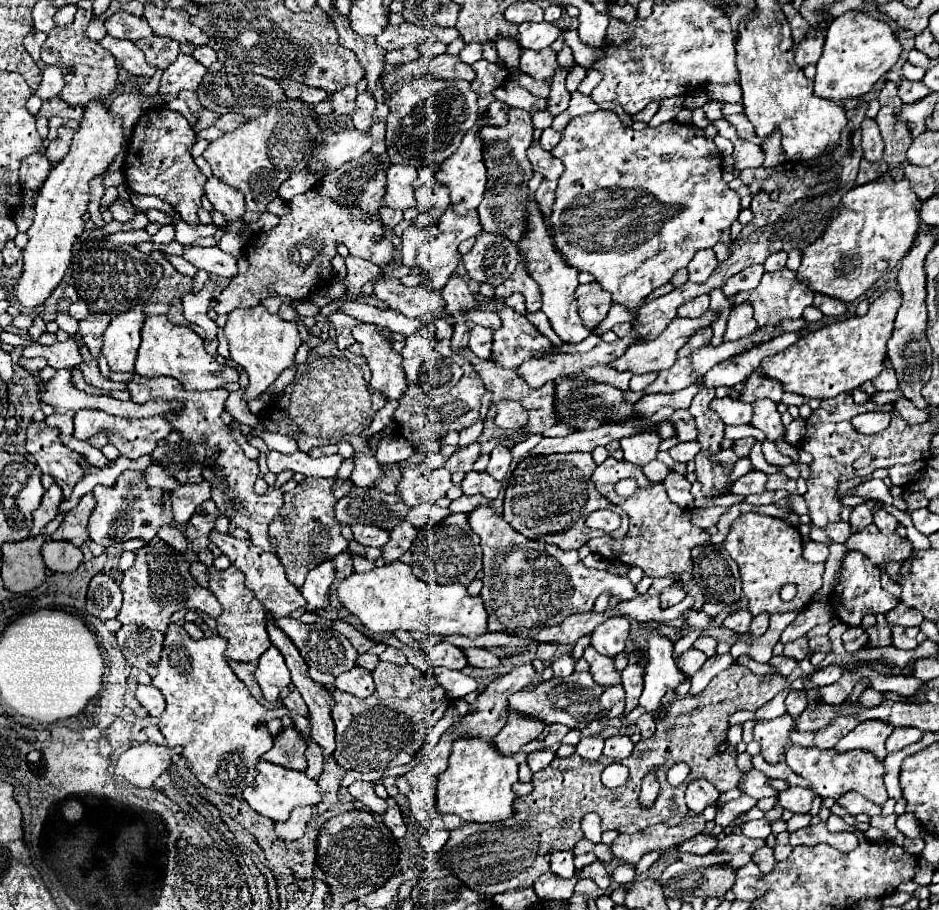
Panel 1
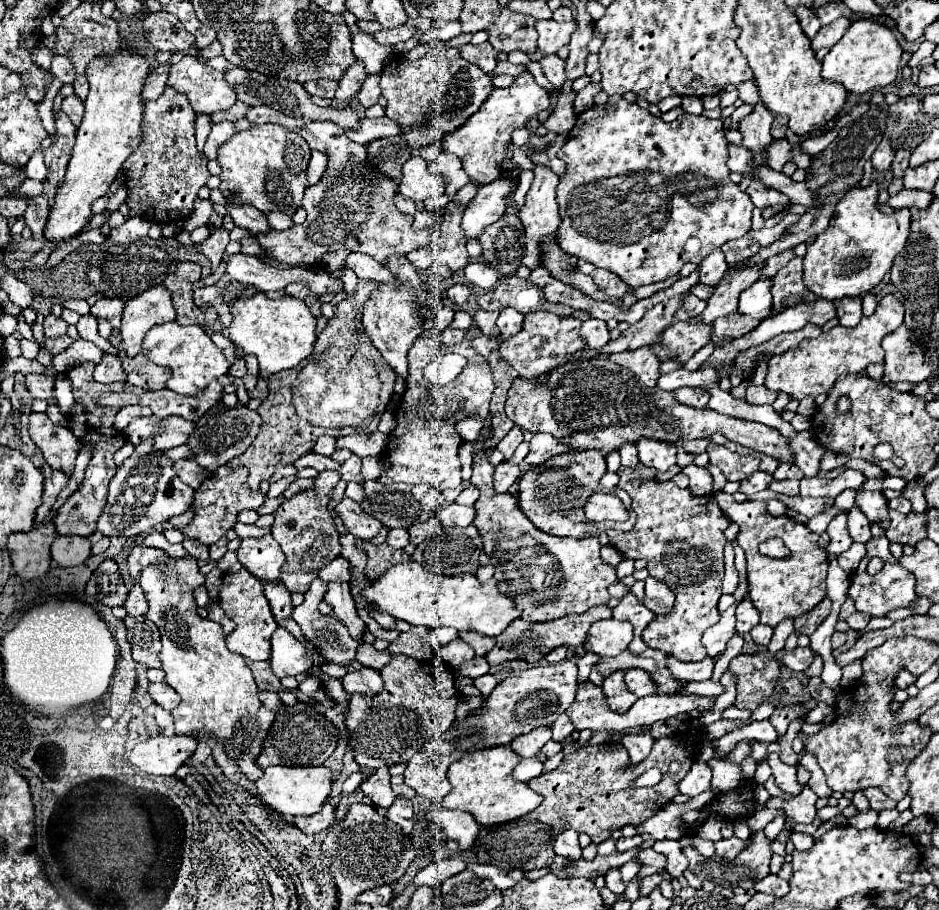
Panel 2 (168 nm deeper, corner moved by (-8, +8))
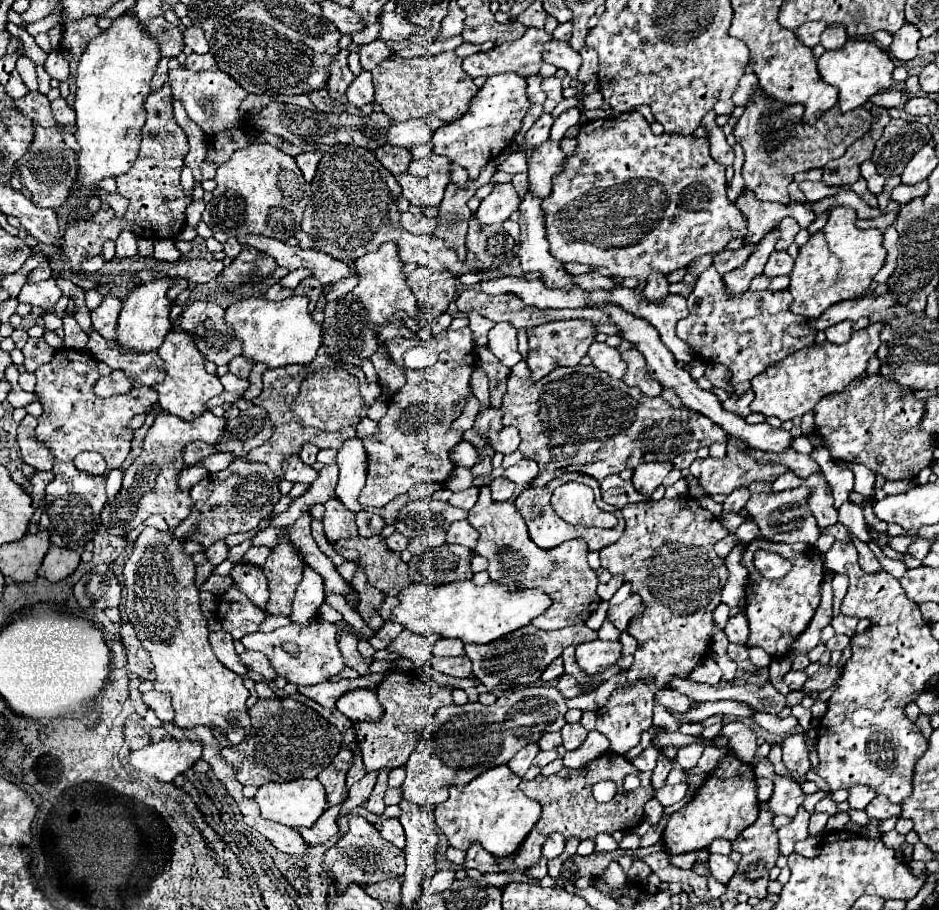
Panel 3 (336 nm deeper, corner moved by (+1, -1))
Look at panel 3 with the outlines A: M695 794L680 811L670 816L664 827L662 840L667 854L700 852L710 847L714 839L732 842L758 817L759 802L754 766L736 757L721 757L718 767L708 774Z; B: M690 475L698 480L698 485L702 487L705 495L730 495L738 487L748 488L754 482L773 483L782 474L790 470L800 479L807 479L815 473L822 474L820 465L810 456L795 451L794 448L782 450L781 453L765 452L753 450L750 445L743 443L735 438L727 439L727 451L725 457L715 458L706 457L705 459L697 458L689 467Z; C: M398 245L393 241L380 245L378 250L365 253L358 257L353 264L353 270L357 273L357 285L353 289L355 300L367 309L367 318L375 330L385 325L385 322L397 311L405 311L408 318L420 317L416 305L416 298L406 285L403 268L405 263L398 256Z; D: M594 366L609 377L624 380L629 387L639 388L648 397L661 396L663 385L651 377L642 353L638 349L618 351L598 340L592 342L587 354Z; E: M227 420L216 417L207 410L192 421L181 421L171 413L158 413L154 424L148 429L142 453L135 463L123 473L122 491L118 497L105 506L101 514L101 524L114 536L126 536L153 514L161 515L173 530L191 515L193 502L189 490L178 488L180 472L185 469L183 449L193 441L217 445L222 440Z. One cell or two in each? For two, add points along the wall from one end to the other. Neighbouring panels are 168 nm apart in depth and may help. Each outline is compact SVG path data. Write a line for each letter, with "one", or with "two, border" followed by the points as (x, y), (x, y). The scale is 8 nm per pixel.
A: one
B: two, border (751, 448), (749, 453), (758, 461), (783, 464), (787, 469)
C: one
D: two, border (621, 352), (620, 356), (626, 364), (623, 379)
E: one

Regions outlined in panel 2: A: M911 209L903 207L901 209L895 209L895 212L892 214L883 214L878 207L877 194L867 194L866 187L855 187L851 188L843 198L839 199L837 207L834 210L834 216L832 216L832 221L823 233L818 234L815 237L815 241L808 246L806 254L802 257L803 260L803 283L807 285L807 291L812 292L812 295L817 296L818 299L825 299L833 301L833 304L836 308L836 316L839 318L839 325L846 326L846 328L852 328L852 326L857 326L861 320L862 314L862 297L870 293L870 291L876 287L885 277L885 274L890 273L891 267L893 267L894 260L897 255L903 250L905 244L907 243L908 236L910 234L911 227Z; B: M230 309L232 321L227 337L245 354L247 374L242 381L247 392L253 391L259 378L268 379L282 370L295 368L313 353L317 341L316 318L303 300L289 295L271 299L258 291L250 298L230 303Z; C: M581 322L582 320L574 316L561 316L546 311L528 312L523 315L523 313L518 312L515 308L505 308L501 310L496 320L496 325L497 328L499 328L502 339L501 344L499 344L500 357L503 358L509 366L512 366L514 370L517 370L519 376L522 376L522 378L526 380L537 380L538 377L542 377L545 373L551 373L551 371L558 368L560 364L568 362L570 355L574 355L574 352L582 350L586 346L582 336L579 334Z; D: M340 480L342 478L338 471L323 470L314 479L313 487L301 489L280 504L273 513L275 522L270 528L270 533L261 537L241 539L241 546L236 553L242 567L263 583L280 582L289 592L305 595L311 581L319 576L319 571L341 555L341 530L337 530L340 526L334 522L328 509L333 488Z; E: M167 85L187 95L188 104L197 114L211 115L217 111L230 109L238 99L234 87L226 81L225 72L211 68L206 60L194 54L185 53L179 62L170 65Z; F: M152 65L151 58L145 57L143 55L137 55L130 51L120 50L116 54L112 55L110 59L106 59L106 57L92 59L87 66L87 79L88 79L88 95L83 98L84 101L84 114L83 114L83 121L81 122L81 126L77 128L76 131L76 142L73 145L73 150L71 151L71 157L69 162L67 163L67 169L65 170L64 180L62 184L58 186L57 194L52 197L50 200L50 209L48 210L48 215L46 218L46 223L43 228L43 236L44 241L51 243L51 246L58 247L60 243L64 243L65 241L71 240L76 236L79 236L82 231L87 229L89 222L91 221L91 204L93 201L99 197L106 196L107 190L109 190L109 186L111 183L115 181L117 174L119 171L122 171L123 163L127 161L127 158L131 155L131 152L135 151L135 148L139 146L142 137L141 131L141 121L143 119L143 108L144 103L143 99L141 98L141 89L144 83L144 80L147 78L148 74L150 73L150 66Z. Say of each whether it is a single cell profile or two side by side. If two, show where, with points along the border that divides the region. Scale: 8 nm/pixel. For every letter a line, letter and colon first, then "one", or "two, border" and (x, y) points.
A: two, border (861, 297), (846, 296), (833, 301)
B: two, border (245, 355), (252, 354), (255, 357), (257, 361), (257, 375), (259, 377)
C: two, border (524, 315), (520, 328), (512, 335), (502, 339)
D: two, border (269, 533), (278, 544), (285, 558), (279, 571), (280, 581)
E: one
F: one

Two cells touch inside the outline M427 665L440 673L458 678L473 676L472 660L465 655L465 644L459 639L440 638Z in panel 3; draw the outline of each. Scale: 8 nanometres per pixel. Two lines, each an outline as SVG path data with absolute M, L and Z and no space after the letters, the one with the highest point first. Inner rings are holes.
M440 638L435 643L433 654L444 657L458 657L465 655L465 644L459 639Z
M433 654L427 665L440 673L458 678L473 676L472 660L467 655L444 657Z

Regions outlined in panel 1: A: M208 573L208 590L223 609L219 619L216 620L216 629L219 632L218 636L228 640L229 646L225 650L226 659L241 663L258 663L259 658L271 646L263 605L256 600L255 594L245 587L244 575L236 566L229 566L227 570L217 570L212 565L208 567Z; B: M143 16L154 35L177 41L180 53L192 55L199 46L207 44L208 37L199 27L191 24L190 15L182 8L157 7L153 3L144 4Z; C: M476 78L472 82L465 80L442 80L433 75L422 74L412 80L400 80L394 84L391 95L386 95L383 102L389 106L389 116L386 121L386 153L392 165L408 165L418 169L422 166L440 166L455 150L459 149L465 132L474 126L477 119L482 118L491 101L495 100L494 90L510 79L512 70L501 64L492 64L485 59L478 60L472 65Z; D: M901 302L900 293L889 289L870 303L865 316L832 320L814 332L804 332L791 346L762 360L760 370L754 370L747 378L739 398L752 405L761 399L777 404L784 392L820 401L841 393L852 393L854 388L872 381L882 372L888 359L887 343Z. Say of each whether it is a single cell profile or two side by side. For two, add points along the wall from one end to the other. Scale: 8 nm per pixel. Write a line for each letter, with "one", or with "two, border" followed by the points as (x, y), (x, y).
A: one
B: one
C: two, border (470, 83), (470, 87), (476, 94), (478, 108), (481, 112)
D: two, border (760, 369), (770, 379), (775, 379), (784, 391)

